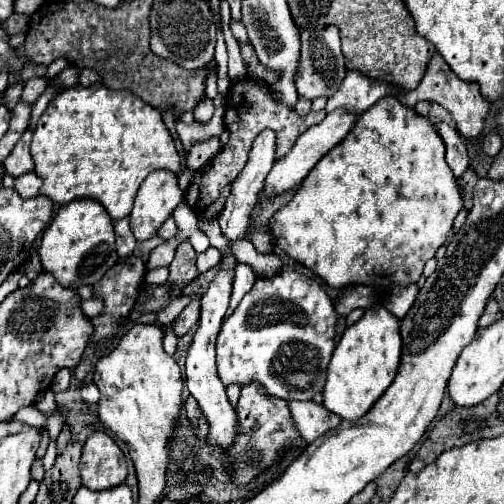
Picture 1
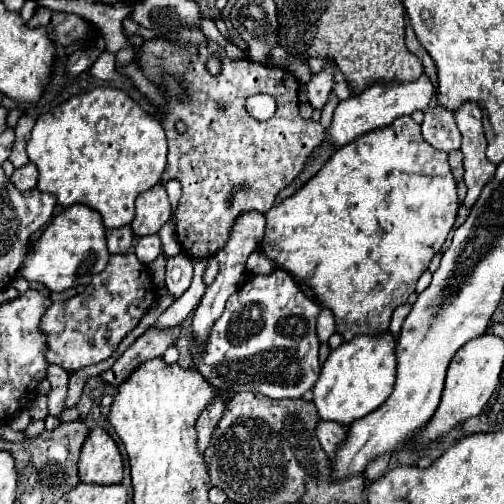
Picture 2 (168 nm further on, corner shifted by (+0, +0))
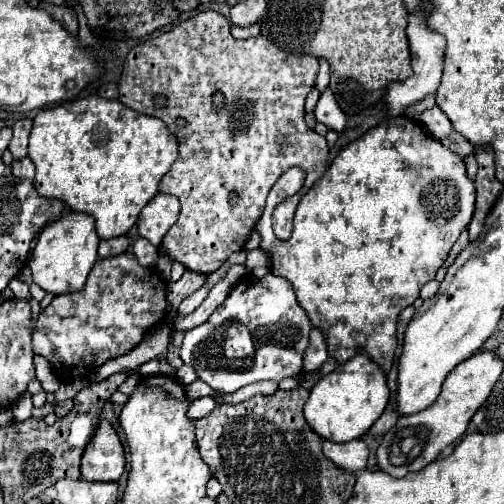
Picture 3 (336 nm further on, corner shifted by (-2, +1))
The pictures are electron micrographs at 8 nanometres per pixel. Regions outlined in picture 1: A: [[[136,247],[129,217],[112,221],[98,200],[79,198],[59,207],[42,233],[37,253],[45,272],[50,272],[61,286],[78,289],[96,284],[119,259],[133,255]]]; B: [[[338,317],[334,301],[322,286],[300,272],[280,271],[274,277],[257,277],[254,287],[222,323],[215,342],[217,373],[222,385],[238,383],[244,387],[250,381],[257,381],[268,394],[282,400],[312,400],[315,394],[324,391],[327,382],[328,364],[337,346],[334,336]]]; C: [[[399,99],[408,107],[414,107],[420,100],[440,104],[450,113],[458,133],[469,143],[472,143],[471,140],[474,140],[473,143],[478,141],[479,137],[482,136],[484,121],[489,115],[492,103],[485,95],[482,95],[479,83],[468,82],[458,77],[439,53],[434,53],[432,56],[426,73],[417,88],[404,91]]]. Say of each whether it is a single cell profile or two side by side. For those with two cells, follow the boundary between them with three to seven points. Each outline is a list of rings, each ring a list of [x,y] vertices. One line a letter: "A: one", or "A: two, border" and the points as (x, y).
A: two, border (114, 221), (114, 245), (119, 258)
B: one
C: one

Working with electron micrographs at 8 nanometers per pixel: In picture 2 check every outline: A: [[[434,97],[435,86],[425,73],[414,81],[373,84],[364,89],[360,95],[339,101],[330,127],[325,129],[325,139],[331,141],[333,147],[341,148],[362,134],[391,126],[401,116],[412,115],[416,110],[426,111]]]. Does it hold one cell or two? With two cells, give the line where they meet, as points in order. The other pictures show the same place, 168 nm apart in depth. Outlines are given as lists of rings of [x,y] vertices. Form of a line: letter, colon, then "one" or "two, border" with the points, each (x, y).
A: one

